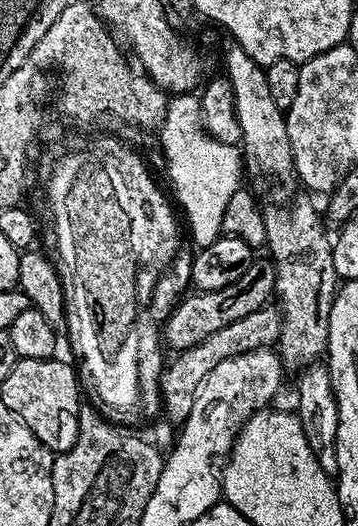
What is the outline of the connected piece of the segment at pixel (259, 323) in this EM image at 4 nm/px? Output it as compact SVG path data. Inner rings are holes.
M267 306L256 310L252 314L244 314L244 318L236 318L236 322L228 322L224 330L216 330L216 334L209 336L204 342L192 346L188 350L177 353L173 358L174 361L167 363L162 369L161 378L161 398L164 405L164 416L174 423L174 426L181 426L192 414L192 402L196 402L196 394L200 390L200 382L224 358L232 358L236 354L244 354L248 350L257 348L269 348L277 345L278 335L282 329L282 314L277 307Z

